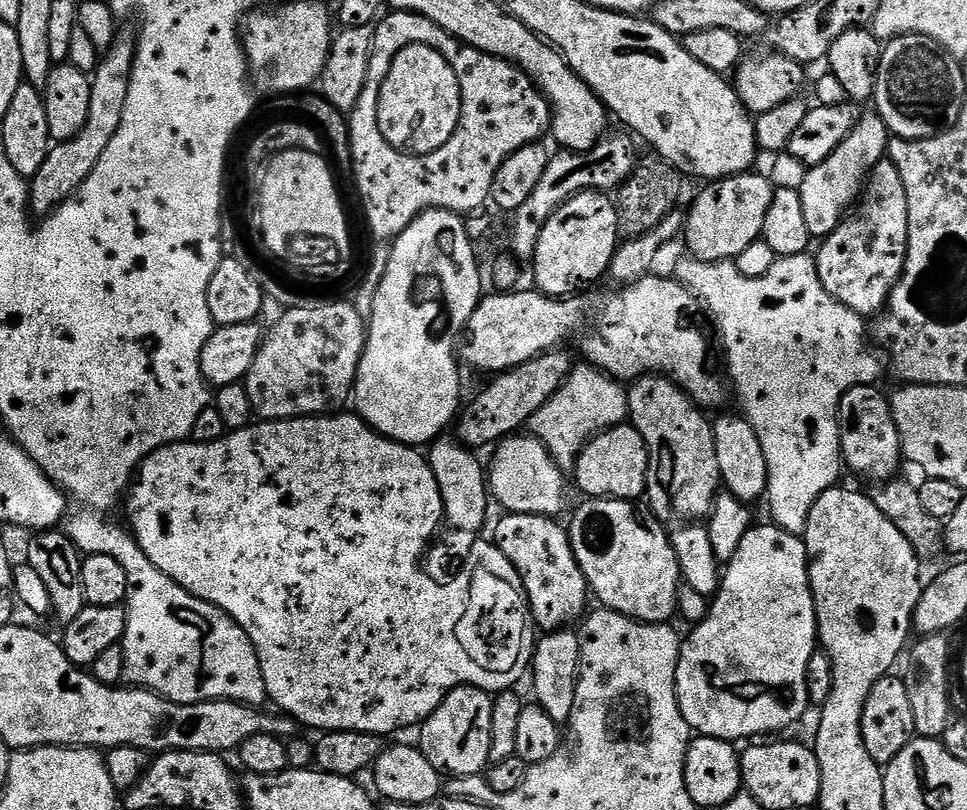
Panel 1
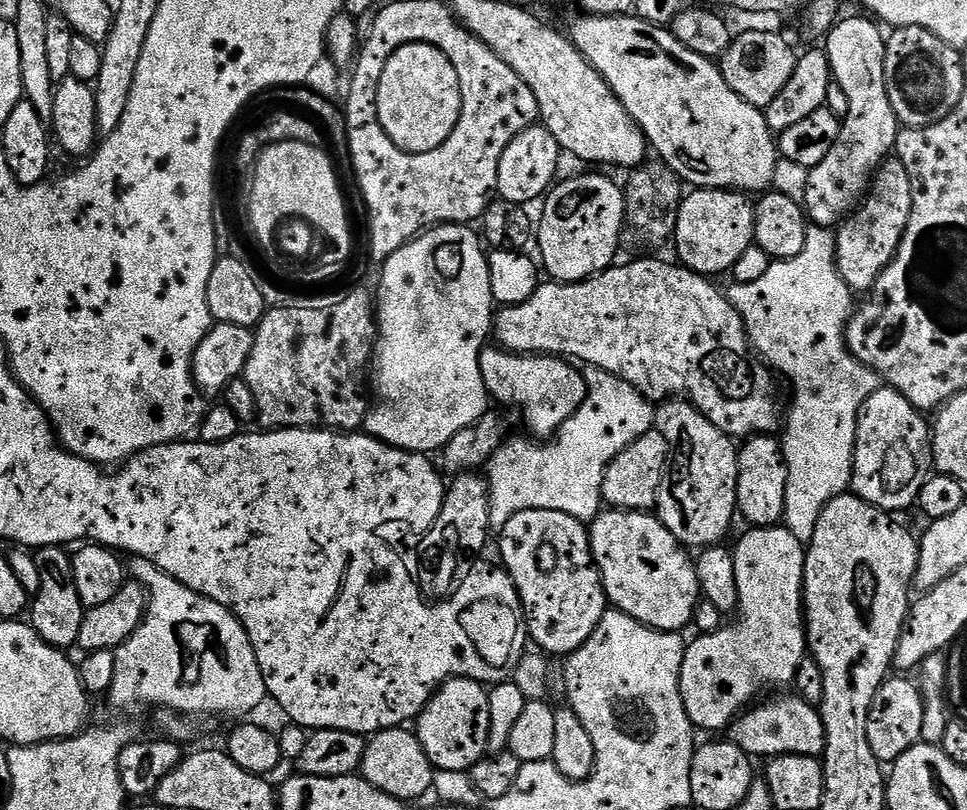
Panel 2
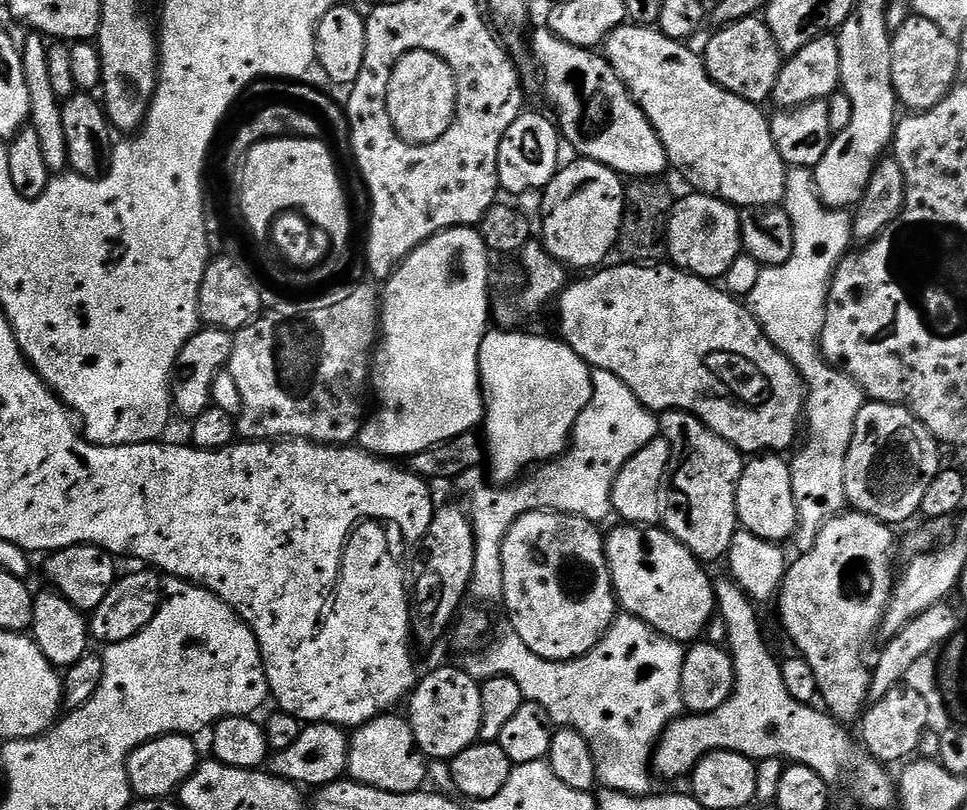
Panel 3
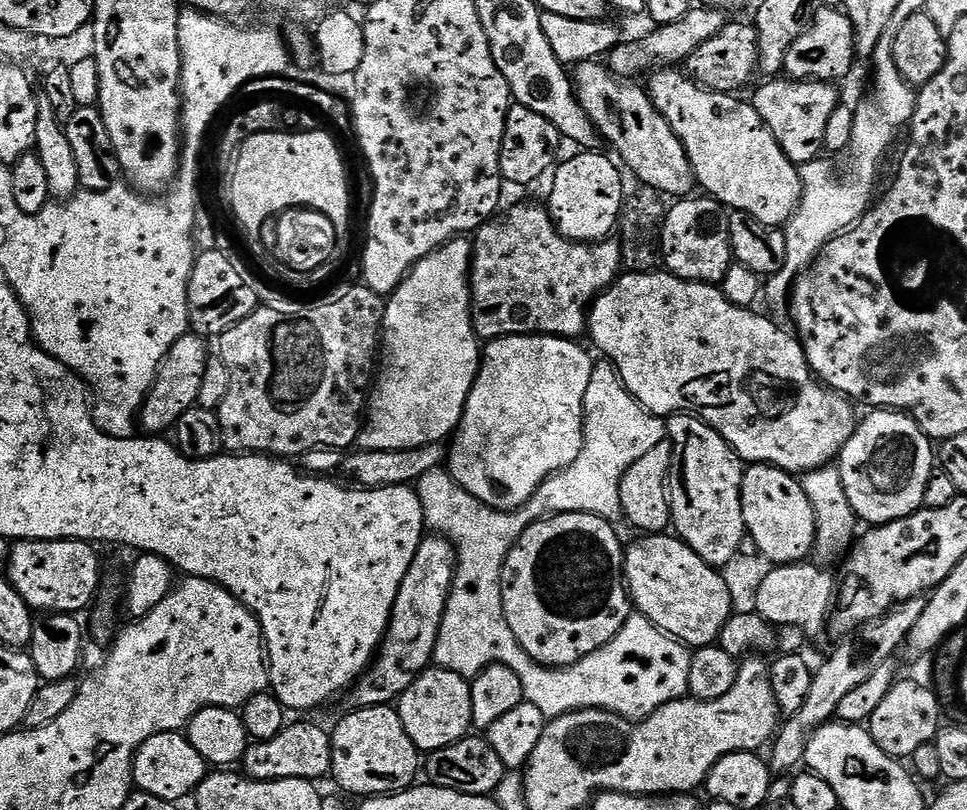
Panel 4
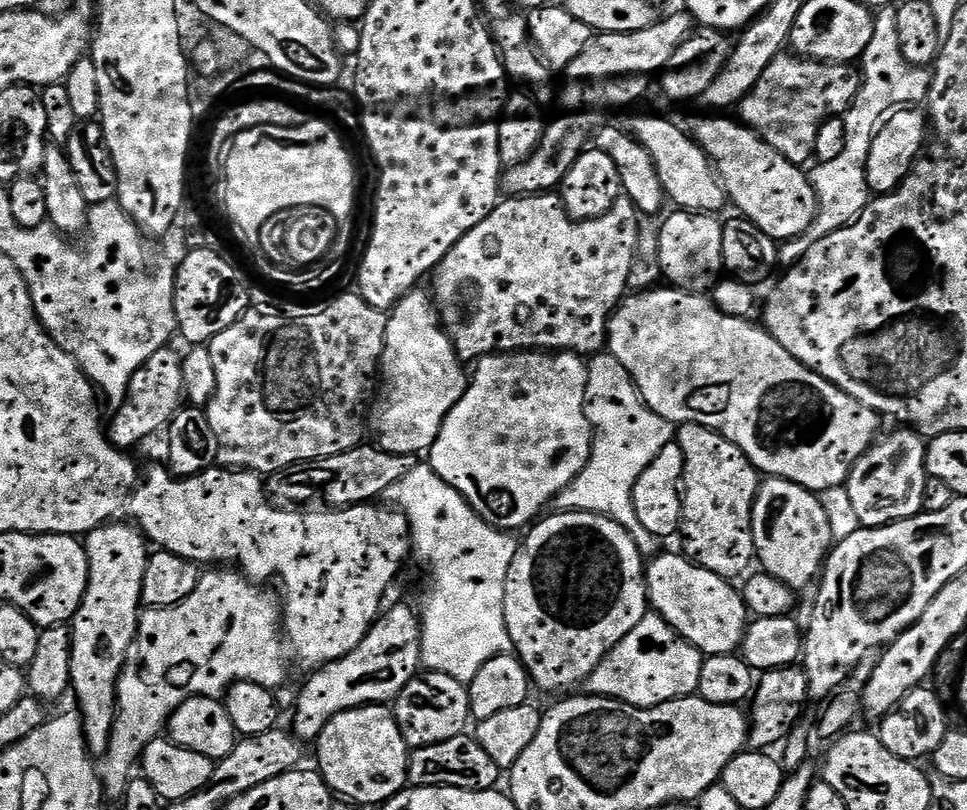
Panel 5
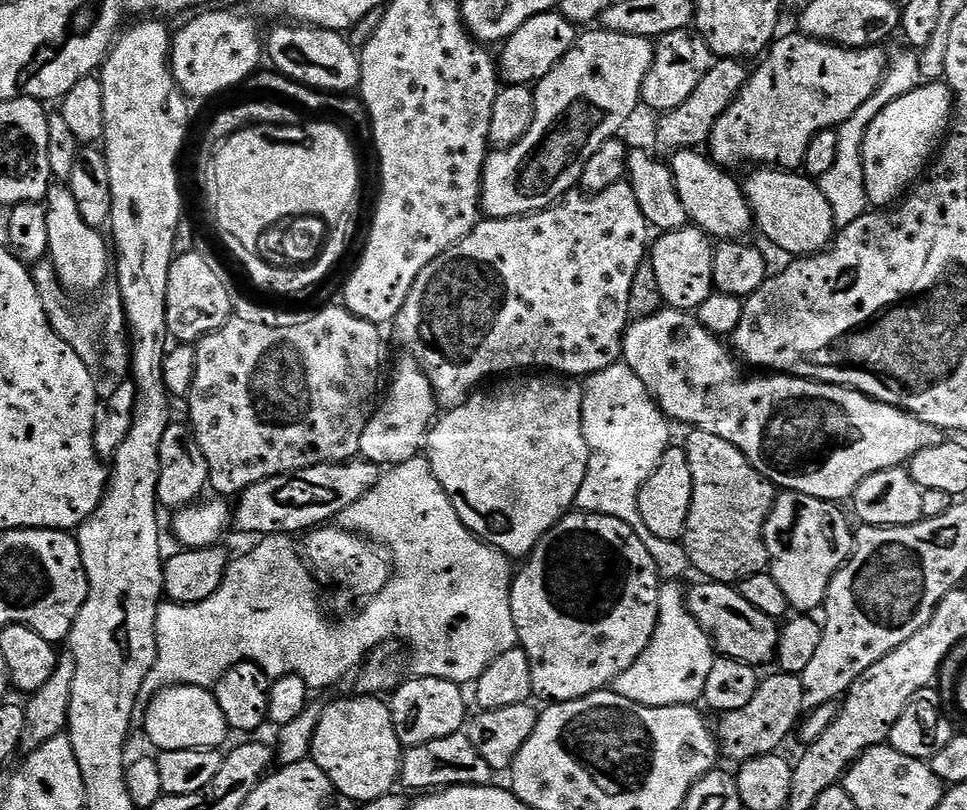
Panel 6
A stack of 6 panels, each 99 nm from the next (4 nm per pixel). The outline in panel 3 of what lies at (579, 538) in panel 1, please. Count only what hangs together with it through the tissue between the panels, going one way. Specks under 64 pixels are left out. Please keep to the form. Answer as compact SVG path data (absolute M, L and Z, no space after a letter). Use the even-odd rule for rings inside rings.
M627 522L619 525L621 528L616 528L612 533L607 533L606 539L602 544L602 554L608 560L608 575L610 577L610 587L616 594L616 603L621 609L629 616L636 616L639 620L643 620L644 623L650 625L653 630L660 632L664 636L669 636L671 640L677 642L692 642L697 639L696 636L708 623L711 622L712 616L714 620L714 613L717 611L715 591L712 589L711 581L708 582L708 576L704 573L705 565L701 561L696 559L696 555L693 554L689 548L682 542L678 542L671 534L668 533L663 527L660 526L637 526L635 524L629 524Z

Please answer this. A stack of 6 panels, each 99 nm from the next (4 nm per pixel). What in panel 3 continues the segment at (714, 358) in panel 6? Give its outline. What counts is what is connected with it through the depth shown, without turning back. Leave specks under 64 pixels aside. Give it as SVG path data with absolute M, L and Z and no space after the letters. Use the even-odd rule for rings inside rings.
M617 263L617 268L601 267L593 271L585 280L569 283L558 297L560 304L560 333L559 339L568 344L593 369L601 368L614 374L626 384L639 398L641 404L651 408L657 414L670 411L690 412L697 416L710 431L717 432L726 442L739 448L744 454L760 454L767 450L772 454L780 454L792 443L795 445L796 431L802 428L802 413L806 399L806 389L801 381L800 373L792 367L792 363L774 347L764 336L764 331L756 323L751 311L739 299L733 298L719 287L713 286L700 276L692 276L688 272L681 272L675 266L656 268L660 266L645 266L643 264Z

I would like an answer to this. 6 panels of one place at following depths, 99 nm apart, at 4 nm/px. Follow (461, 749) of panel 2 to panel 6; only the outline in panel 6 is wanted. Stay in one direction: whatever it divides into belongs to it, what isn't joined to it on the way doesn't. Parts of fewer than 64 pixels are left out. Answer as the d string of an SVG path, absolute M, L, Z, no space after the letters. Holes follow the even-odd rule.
M418 676L405 679L390 696L394 730L401 745L404 748L422 746L426 742L434 742L438 738L446 738L461 731L470 716L464 692L461 685L442 678Z

